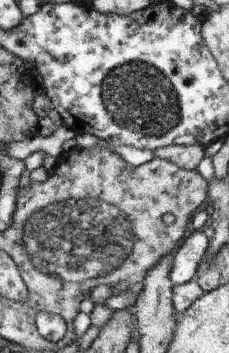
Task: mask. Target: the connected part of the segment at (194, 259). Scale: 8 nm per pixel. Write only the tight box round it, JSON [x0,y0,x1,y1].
[170,231,209,285]

